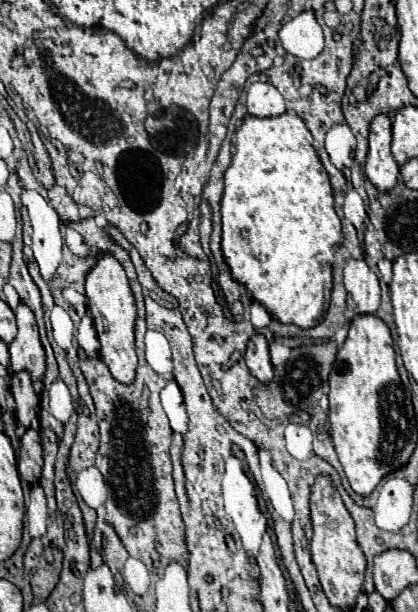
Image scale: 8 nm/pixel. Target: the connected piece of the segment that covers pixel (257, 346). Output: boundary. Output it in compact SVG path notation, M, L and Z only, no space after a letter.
M255 334L245 352L245 362L249 368L249 374L255 376L261 384L269 384L273 378L273 364L269 358L269 346L263 334Z

